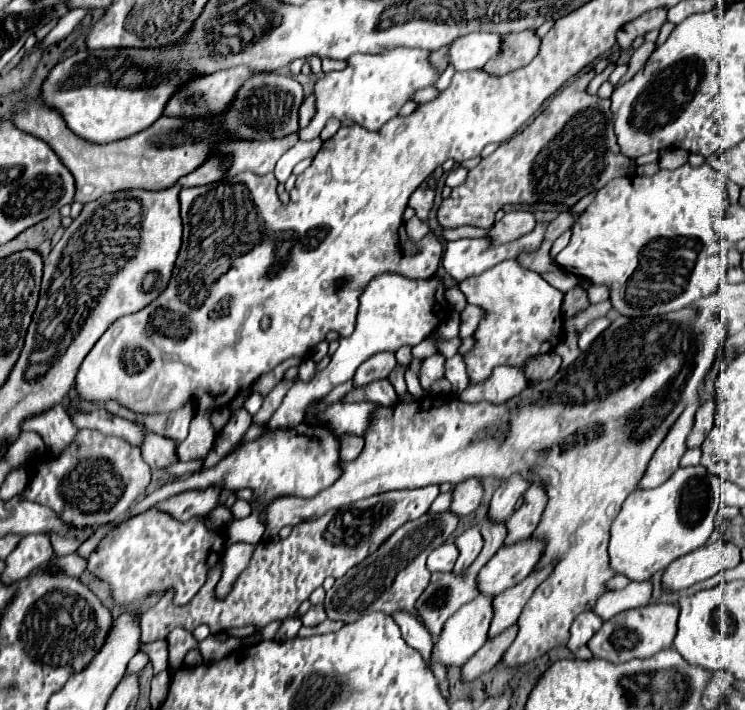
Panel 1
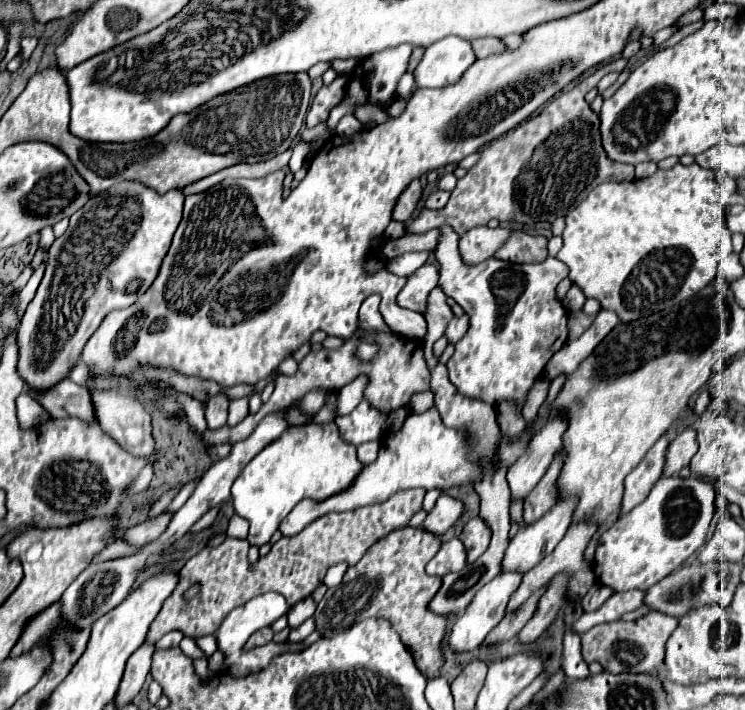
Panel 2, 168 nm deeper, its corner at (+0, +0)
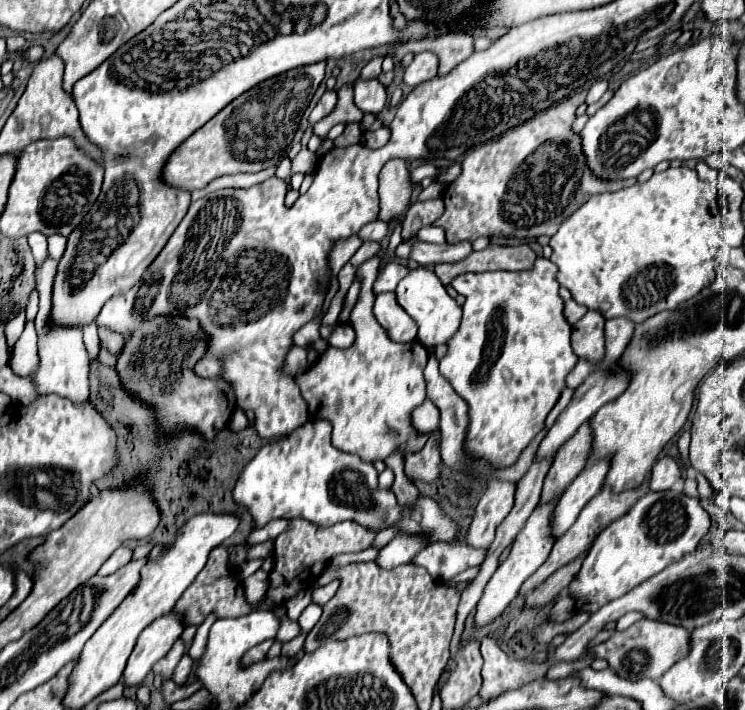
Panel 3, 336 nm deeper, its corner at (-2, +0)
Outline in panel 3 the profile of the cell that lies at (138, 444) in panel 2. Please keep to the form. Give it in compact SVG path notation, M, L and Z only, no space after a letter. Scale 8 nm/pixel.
M47 259L41 269L37 269L37 285L39 285L39 313L35 317L37 333L39 333L39 369L33 373L33 379L39 387L41 395L57 393L61 397L73 399L73 403L89 403L89 407L95 409L95 403L91 401L89 391L89 371L91 371L91 359L83 343L81 329L77 327L47 327L47 315L51 311L51 285L57 271L57 263L53 259Z

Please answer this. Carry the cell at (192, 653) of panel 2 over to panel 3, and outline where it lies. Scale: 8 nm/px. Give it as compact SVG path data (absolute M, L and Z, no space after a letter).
M185 653L185 655L181 657L181 661L179 661L177 669L175 669L173 681L175 681L175 683L178 685L183 685L187 683L187 679L189 679L191 671L193 671L193 659L189 657L189 653Z

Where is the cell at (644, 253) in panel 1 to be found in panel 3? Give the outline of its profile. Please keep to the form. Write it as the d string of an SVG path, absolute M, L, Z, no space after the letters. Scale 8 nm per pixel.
M683 165L679 169L669 167L663 173L653 173L647 183L635 183L615 193L593 195L565 219L549 241L553 247L551 261L559 265L557 279L561 287L567 287L577 303L601 311L605 319L627 317L633 323L641 323L659 311L675 309L679 303L691 299L697 291L713 283L715 267L721 263L722 216L713 215L713 208L705 199L707 191L709 183L701 181L695 169Z

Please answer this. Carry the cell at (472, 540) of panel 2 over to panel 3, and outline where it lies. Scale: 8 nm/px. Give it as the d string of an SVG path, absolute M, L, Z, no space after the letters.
M491 481L483 493L479 505L475 507L475 517L467 531L467 545L477 549L489 549L495 539L499 523L509 515L515 497L515 483Z

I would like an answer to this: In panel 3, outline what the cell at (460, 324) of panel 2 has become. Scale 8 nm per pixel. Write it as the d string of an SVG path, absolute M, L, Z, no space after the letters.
M425 267L413 269L405 279L401 279L401 283L395 289L395 295L397 295L397 303L409 313L409 317L417 321L419 325L417 339L425 347L447 343L461 325L461 307L455 303L455 299L449 297L445 285L437 279L437 275L431 269Z

